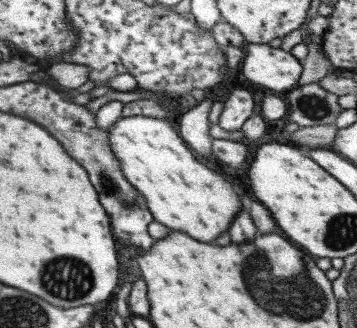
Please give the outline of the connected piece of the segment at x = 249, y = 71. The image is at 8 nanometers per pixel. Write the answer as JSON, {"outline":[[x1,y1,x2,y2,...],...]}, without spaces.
{"outline":[[248,44,241,64,241,74,250,83,269,90,295,88,301,78,302,66,290,52,266,44]]}

